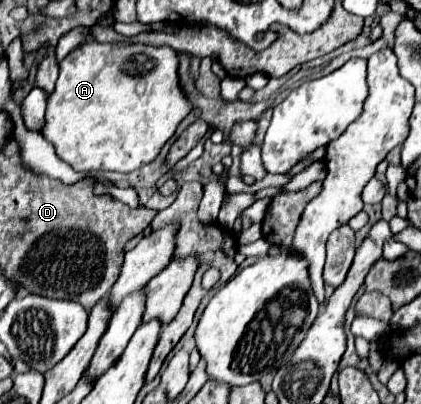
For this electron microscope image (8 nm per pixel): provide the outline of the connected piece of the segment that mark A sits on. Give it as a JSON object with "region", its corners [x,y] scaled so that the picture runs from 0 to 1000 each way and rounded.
{"region":[[[195,106],[181,121],[171,121],[147,151],[143,151],[143,191],[133,200],[133,220],[114,245],[114,265],[109,265],[109,314],[105,314],[105,339],[133,364],[133,384],[157,399],[176,423],[318,423],[333,418],[352,403],[361,403],[380,369],[394,359],[394,349],[418,329],[418,314],[428,309],[428,300],[456,275],[456,255],[447,245],[447,235],[432,225],[428,215],[428,196],[423,196],[423,131],[394,111],[385,116],[366,116],[366,111],[347,111],[347,106]]]}

